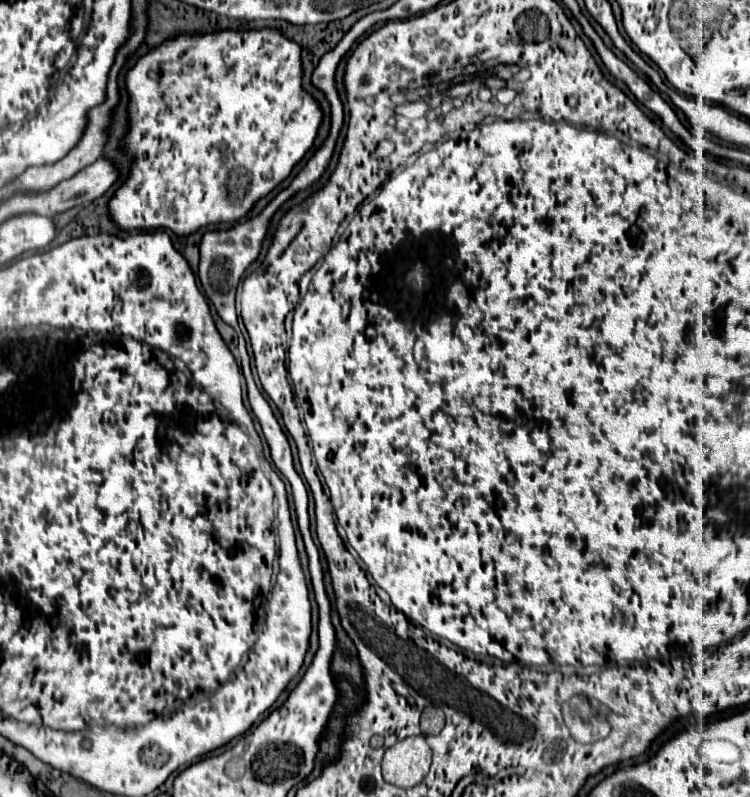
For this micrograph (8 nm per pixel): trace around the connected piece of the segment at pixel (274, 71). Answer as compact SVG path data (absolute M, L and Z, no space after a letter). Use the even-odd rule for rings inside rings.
M262 29L262 31L222 31L222 33L212 33L212 35L178 35L172 41L166 41L164 45L152 49L146 57L138 59L138 63L128 71L126 75L126 87L130 93L130 133L126 135L126 151L130 151L136 159L132 165L132 173L128 177L128 181L114 193L114 197L110 199L110 215L112 219L122 227L122 229L158 229L158 227L166 227L172 229L176 235L190 235L200 227L212 225L212 223L226 223L226 221L236 221L240 217L244 217L252 205L268 195L278 183L282 183L292 167L308 153L308 149L314 143L314 137L318 133L320 121L322 121L322 111L318 107L318 103L302 91L302 63L300 63L300 47L288 39L284 39L278 31L274 29ZM234 169L246 169L250 179L248 179L248 187L242 199L234 201L230 197L230 189L228 189L228 181L230 181L230 173Z

